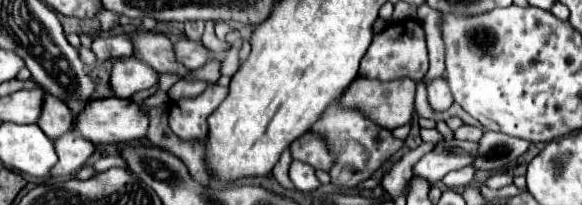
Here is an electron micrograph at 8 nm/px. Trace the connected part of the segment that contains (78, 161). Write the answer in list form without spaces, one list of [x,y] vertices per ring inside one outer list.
[[[72,132],[72,134],[66,134],[64,138],[58,138],[54,146],[56,146],[56,154],[60,160],[52,168],[50,176],[68,178],[70,174],[86,166],[86,162],[94,154],[94,144],[88,142],[80,132]]]

